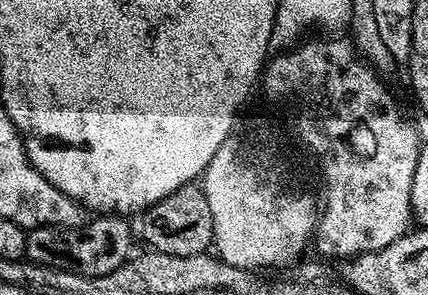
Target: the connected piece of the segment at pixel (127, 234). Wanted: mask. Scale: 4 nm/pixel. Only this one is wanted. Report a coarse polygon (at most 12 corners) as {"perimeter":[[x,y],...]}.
{"perimeter":[[123,216],[29,229],[24,257],[91,277],[133,252]]}

